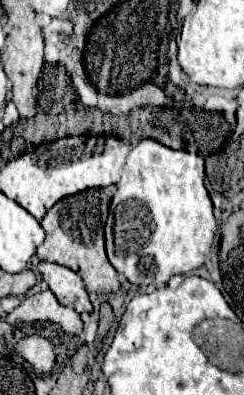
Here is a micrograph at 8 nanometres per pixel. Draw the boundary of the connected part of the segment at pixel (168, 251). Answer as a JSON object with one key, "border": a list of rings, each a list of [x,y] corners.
{"border":[[[140,140],[128,154],[120,182],[112,196],[110,210],[114,214],[112,244],[106,246],[108,260],[118,274],[126,276],[134,286],[164,284],[174,274],[186,274],[200,268],[210,250],[216,235],[216,219],[213,204],[204,186],[204,157],[185,148],[172,150],[156,140]]]}

